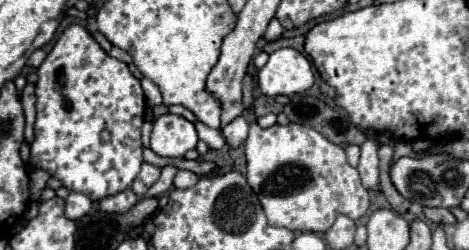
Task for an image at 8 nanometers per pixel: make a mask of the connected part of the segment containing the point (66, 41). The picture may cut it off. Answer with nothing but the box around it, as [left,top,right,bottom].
[31,24,145,200]

